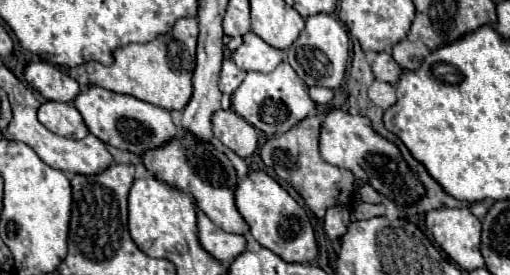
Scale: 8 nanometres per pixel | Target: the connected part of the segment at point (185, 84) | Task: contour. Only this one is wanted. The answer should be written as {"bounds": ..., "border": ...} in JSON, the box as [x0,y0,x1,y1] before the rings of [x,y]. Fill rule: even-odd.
{"bounds":[69,19,197,109],"border":[[[179,19],[173,29],[165,35],[157,35],[149,43],[131,43],[115,49],[113,65],[103,65],[97,61],[83,63],[69,69],[69,75],[81,87],[103,87],[115,93],[133,95],[141,101],[163,109],[183,109],[191,99],[193,69],[195,69],[195,45],[197,45],[197,19]]]}

